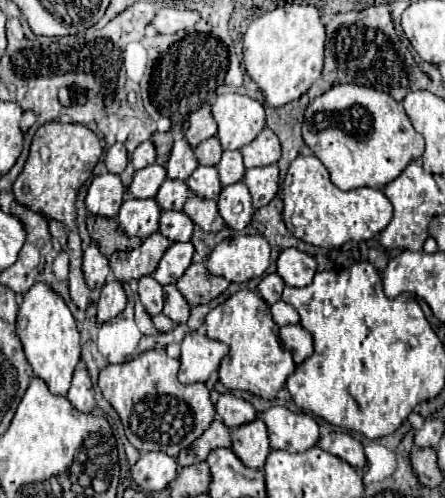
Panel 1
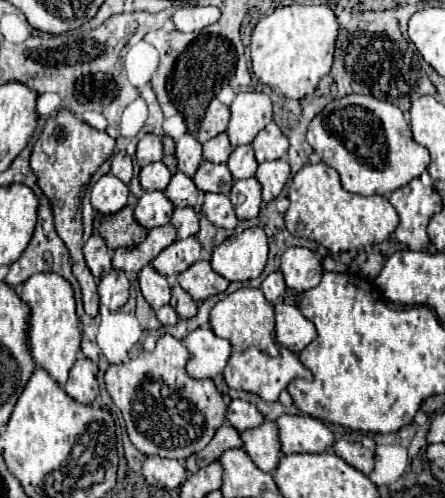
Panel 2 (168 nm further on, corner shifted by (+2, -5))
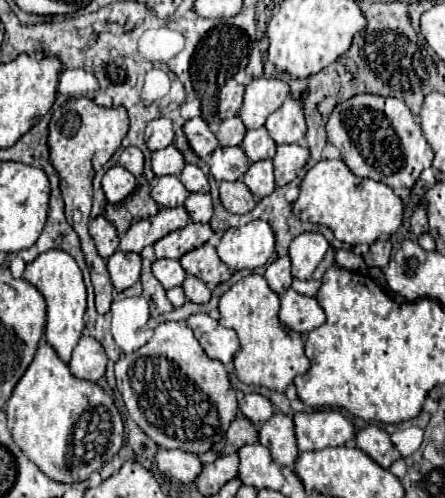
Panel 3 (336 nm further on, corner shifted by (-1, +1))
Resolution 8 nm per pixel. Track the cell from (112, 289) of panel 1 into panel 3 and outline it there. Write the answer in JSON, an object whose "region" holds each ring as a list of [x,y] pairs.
{"region":[[[115,251],[107,259],[107,269],[111,273],[111,283],[117,291],[123,291],[131,287],[135,281],[139,281],[141,273],[141,255],[139,253],[123,253]]]}

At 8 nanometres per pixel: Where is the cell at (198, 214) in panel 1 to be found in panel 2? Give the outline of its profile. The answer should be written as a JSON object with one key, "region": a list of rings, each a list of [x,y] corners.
{"region":[[[206,193],[204,195],[204,203],[200,207],[200,211],[206,215],[206,219],[222,229],[234,229],[238,225],[238,219],[234,215],[232,203],[228,199],[228,195],[220,195],[220,193]]]}

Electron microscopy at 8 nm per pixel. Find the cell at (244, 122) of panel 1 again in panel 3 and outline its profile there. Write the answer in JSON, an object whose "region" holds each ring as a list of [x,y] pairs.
{"region":[[[261,77],[247,85],[243,107],[239,111],[247,129],[263,127],[267,117],[289,97],[289,85],[281,79]]]}

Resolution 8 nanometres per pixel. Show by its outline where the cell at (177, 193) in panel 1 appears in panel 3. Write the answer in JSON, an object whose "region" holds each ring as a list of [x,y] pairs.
{"region":[[[185,165],[183,173],[181,173],[181,181],[183,185],[193,191],[193,193],[209,193],[209,181],[207,175],[203,173],[201,167],[197,165]]]}

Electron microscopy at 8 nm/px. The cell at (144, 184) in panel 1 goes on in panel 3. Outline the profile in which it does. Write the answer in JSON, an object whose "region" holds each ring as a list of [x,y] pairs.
{"region":[[[169,145],[165,149],[159,149],[153,153],[151,157],[151,167],[155,171],[155,175],[163,177],[163,175],[179,175],[185,167],[185,159],[181,155],[181,151],[175,145]]]}

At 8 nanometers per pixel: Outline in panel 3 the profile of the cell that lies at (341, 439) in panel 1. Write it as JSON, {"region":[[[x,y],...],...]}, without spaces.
{"region":[[[367,425],[365,429],[361,429],[357,433],[355,443],[359,449],[363,449],[373,461],[383,465],[385,469],[389,469],[397,459],[401,459],[401,453],[391,443],[389,433],[375,425]]]}

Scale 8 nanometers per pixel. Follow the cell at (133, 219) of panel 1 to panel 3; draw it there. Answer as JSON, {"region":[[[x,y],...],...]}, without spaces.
{"region":[[[167,175],[167,177],[157,177],[153,181],[151,195],[161,207],[177,207],[185,203],[189,191],[185,189],[185,185],[177,175]]]}

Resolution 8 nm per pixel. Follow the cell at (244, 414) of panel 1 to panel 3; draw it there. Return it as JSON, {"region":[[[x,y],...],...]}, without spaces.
{"region":[[[259,393],[245,395],[239,401],[239,409],[241,409],[241,415],[245,415],[253,425],[259,425],[259,427],[275,413],[271,401]]]}

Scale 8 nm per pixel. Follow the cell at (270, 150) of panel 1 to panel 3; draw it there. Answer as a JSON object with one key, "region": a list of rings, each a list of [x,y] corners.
{"region":[[[289,95],[285,99],[285,103],[267,119],[265,127],[269,129],[269,133],[277,145],[301,141],[307,133],[303,103],[297,97]]]}

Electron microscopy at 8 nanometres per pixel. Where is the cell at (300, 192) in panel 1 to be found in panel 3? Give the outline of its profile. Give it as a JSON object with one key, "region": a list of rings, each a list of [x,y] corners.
{"region":[[[319,161],[301,181],[301,195],[293,203],[293,213],[301,221],[329,227],[347,245],[373,243],[379,235],[395,233],[403,223],[403,201],[391,187],[351,173],[343,161]]]}

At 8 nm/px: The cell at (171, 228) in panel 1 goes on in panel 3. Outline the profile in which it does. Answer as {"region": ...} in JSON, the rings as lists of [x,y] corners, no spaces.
{"region":[[[191,193],[185,201],[185,209],[189,211],[191,221],[199,223],[209,223],[213,215],[213,201],[209,193]]]}

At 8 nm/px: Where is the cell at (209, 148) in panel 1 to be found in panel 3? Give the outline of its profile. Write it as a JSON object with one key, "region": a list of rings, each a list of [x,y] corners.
{"region":[[[235,115],[235,117],[227,119],[227,121],[221,121],[221,127],[219,127],[219,131],[215,135],[219,139],[219,145],[227,147],[227,145],[241,145],[245,133],[247,133],[247,127],[243,125],[241,117]]]}

